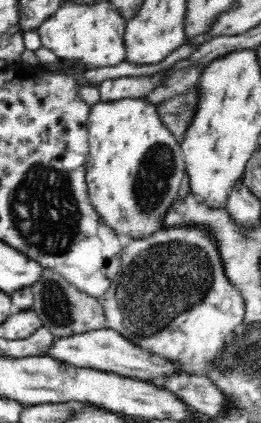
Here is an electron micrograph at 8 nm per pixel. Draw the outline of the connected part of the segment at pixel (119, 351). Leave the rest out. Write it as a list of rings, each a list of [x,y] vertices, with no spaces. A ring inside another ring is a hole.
[[[109,327],[87,329],[87,332],[72,333],[71,336],[55,337],[45,355],[79,368],[95,368],[99,371],[111,372],[145,382],[154,380],[153,385],[157,386],[161,385],[163,376],[179,374],[170,363],[135,347],[119,332]]]

